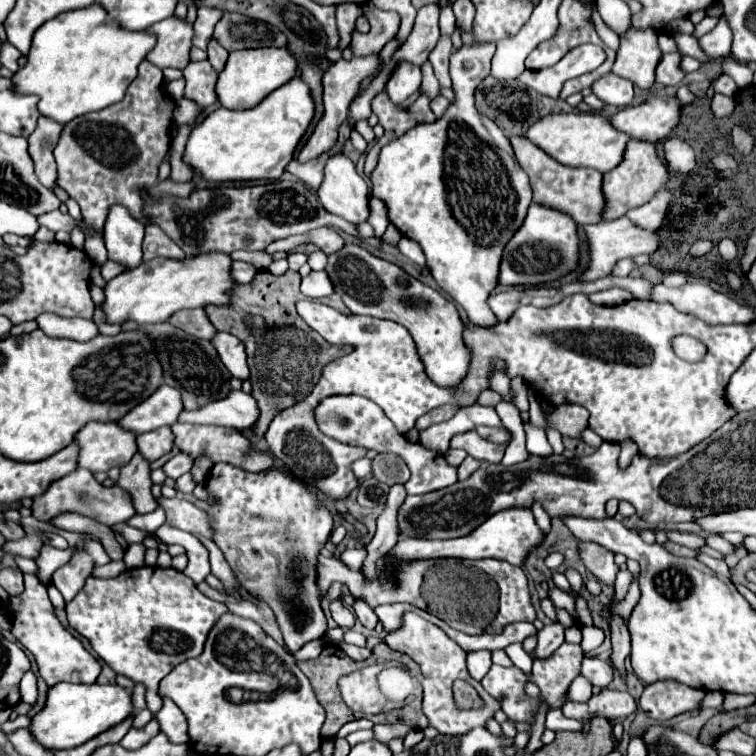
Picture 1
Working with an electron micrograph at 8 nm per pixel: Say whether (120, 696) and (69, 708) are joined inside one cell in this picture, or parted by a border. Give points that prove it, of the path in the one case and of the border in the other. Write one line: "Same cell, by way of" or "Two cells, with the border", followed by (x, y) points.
Same cell, by way of (115, 706), (83, 722)

